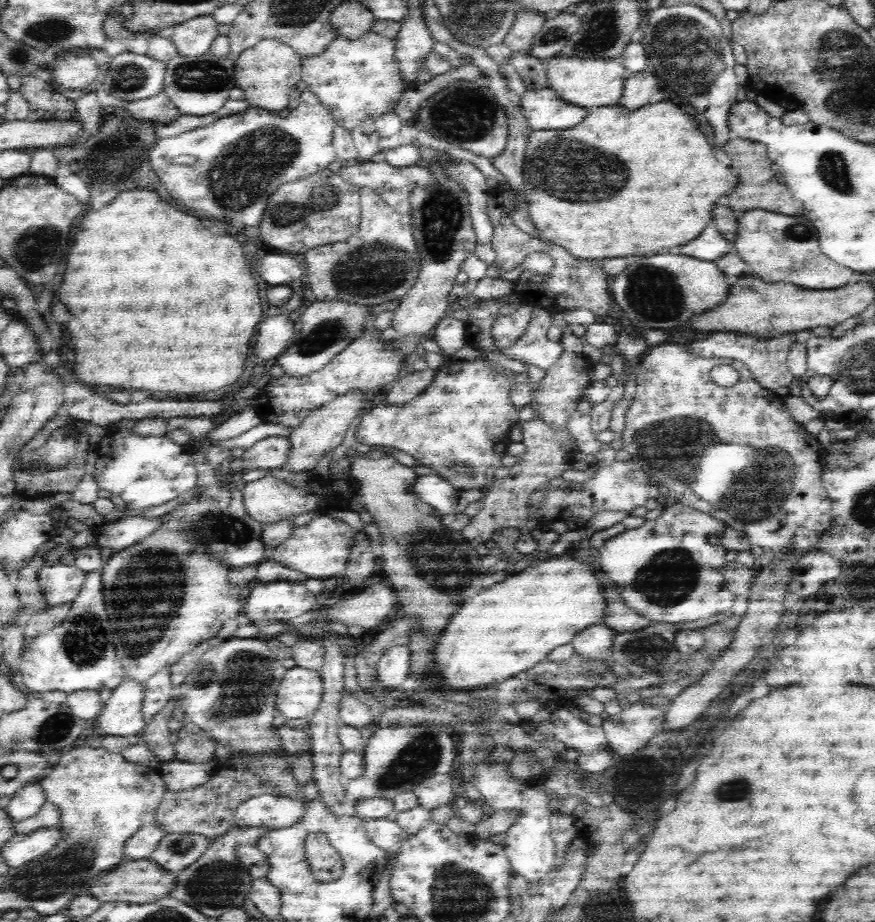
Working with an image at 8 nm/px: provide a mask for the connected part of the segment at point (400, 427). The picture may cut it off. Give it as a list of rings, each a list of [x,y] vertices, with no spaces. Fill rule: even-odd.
[[[446,357],[444,364],[435,370],[434,380],[412,402],[398,406],[387,406],[373,401],[368,407],[368,414],[360,419],[355,432],[355,438],[360,444],[368,446],[388,446],[400,452],[410,454],[418,465],[434,469],[446,483],[454,486],[459,492],[472,489],[485,490],[495,482],[494,473],[502,466],[502,457],[507,454],[507,448],[512,444],[509,432],[520,421],[520,410],[512,405],[509,398],[509,378],[499,372],[498,365],[490,364],[488,360],[460,361]],[[453,463],[464,463],[474,469],[474,476],[457,476],[452,470]]]

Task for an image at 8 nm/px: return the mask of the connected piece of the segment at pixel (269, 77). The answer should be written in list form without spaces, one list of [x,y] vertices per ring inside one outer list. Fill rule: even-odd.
[[[262,40],[244,51],[235,62],[236,86],[244,90],[246,98],[243,99],[252,106],[270,112],[291,107],[290,92],[301,80],[301,60],[302,57],[287,44],[279,40]]]

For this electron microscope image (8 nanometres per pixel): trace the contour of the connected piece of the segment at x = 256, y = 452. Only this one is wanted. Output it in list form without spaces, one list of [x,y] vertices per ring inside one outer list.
[[[270,436],[256,442],[243,452],[240,475],[250,470],[284,467],[290,458],[290,449],[288,436]]]

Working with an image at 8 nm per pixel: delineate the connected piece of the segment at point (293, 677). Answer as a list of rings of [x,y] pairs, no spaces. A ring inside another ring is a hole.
[[[287,669],[276,693],[276,708],[288,719],[306,719],[316,712],[323,697],[323,680],[318,671]]]

